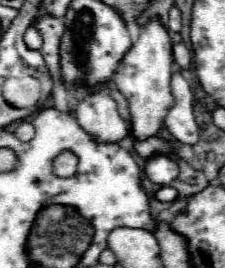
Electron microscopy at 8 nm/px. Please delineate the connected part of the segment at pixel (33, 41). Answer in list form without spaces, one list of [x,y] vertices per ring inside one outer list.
[[[31,25],[31,27],[25,31],[25,45],[27,45],[29,49],[33,49],[33,51],[39,51],[39,49],[41,49],[41,43],[43,43],[41,31],[39,31],[35,25]]]

